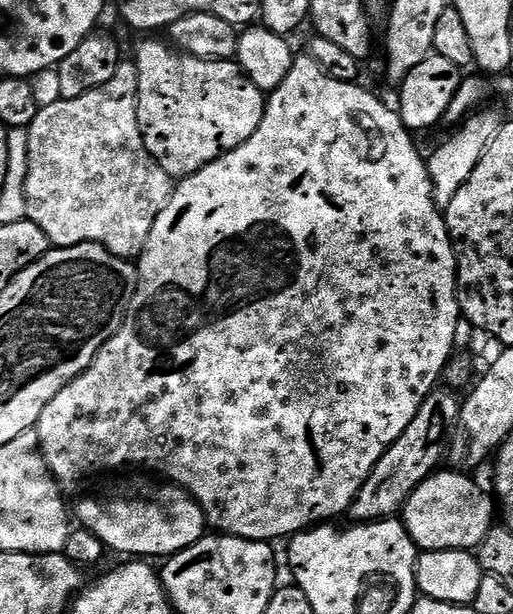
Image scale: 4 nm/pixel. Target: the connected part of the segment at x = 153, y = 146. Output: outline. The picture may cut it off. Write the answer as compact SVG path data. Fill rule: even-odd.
M168 41L145 42L135 55L139 72L139 92L137 93L137 115L143 144L153 159L174 180L190 178L199 168L211 164L219 156L239 148L259 128L265 115L266 95L251 80L236 61L216 62L203 60L190 54L182 54Z

